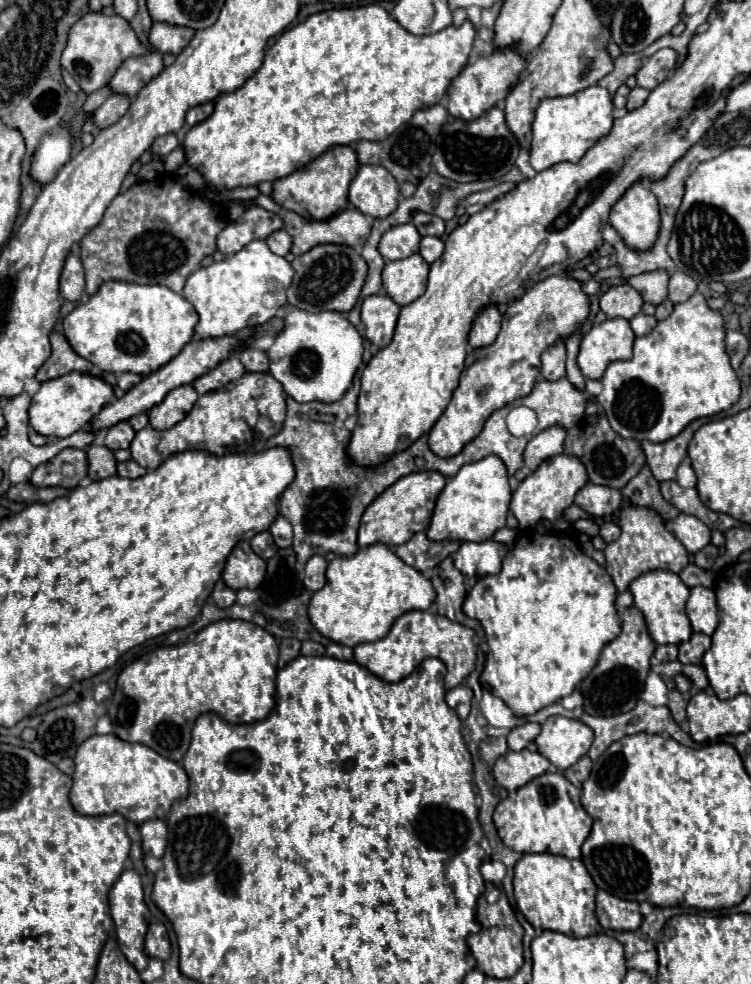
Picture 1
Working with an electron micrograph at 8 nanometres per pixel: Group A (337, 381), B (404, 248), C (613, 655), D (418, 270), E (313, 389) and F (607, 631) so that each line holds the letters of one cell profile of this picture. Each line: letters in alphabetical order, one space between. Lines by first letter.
A E
B
C
D
F

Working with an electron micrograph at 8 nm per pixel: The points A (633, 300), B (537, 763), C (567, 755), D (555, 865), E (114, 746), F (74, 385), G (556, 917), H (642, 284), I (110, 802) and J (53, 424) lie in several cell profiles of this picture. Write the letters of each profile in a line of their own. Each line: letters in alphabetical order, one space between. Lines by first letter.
A
B
C
D G
E I
F J
H

